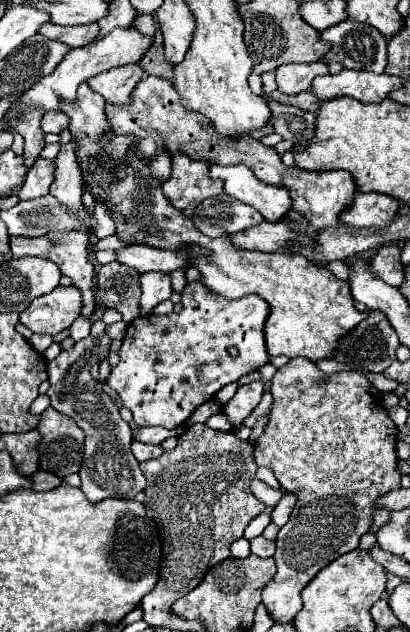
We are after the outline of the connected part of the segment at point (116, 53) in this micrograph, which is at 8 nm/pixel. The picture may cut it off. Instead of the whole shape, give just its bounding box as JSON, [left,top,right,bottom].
[20,26,152,112]

